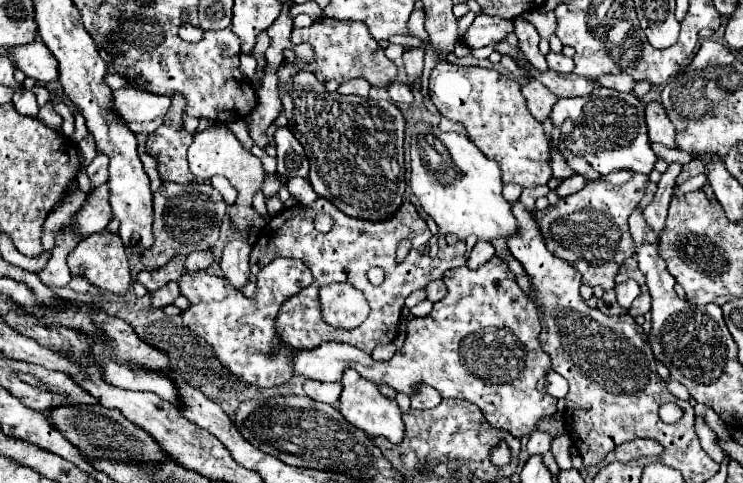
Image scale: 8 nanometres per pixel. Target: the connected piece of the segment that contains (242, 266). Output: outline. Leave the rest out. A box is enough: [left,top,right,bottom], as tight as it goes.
[220,240,252,290]

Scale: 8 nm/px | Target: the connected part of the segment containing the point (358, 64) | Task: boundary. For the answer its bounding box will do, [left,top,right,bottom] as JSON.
[294,20,396,88]

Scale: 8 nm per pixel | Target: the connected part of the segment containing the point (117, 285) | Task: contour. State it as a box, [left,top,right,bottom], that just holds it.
[68,230,132,296]

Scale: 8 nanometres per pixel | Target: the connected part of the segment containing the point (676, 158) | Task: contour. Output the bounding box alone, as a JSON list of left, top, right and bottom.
[651,143,692,164]

